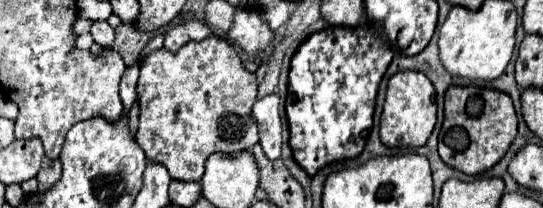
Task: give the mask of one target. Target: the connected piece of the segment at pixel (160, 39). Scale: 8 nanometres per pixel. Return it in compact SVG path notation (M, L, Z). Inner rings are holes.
M164 33L159 34L155 38L153 38L147 46L141 51L138 59L138 64L143 61L143 58L149 54L149 52L154 52L155 50L158 50L159 48L162 48L164 46Z

